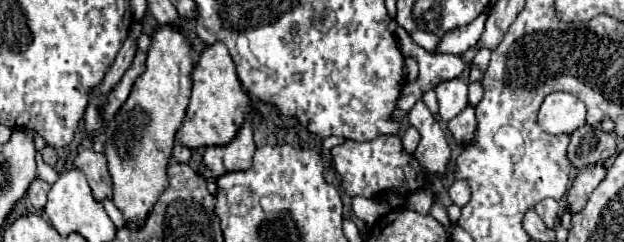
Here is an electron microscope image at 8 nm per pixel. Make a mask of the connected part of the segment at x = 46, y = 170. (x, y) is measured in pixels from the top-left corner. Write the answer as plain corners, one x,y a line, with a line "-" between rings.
36,152
36,163
37,168
39,168
39,178
43,178
45,182
49,182
49,184
53,184
55,180
57,180
57,172
53,170
53,168
49,168
45,162
43,162
43,158
40,152

